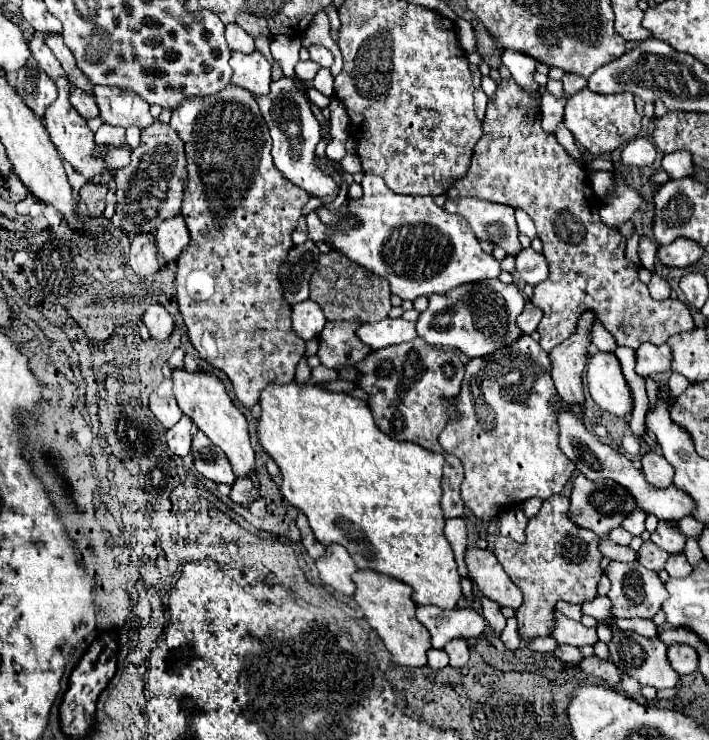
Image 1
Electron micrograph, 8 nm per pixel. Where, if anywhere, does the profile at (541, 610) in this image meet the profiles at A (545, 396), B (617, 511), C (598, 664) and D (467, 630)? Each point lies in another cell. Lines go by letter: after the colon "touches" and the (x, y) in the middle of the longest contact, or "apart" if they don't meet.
A: touches (551, 497)
B: touches (577, 525)
C: apart
D: apart

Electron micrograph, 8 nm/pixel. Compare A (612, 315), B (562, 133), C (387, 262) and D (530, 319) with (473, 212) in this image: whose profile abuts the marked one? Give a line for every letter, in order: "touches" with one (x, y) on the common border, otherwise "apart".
A: touches (483, 199)
B: apart
C: touches (464, 219)
D: apart

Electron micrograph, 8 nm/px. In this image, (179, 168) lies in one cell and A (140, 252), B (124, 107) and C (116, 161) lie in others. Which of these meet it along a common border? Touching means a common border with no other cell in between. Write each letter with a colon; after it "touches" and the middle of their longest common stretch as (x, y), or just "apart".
A: touches (141, 233)
B: touches (148, 126)
C: touches (126, 164)

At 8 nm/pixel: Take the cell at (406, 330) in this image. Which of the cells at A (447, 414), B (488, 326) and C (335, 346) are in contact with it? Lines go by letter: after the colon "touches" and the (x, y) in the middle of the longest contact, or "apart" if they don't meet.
A: touches (394, 345)
B: touches (415, 329)
C: touches (360, 340)

